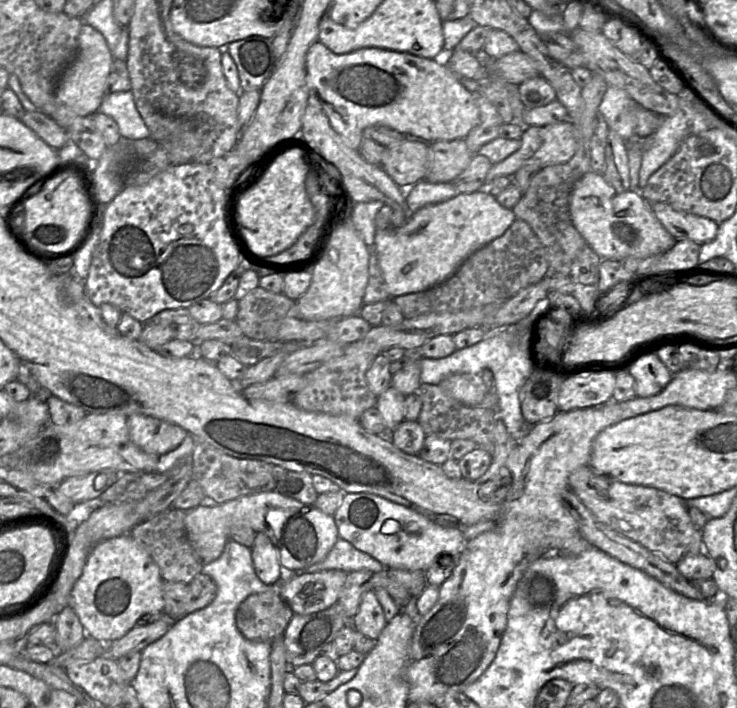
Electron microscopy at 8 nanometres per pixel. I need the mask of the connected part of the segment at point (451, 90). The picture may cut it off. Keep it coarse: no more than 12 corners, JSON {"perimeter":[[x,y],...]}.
{"perimeter":[[319,41],[306,82],[343,140],[374,125],[465,139],[475,94],[446,65]]}

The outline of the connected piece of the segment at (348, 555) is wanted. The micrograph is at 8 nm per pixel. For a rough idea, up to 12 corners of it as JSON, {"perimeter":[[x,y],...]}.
{"perimeter":[[339,538],[305,572],[380,572],[378,560]]}

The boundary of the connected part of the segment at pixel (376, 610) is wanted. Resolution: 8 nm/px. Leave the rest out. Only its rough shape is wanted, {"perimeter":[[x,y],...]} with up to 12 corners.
{"perimeter":[[374,590],[365,592],[353,628],[376,641],[387,623]]}

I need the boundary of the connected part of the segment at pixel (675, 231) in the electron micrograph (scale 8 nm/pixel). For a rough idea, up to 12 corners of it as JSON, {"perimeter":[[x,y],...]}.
{"perimeter":[[650,203],[676,240],[700,245],[715,239],[719,224],[706,217]]}

